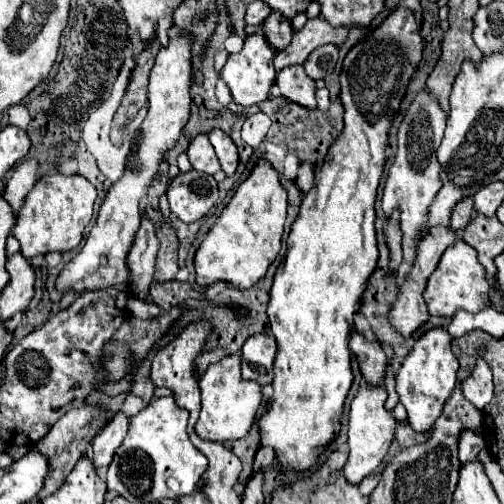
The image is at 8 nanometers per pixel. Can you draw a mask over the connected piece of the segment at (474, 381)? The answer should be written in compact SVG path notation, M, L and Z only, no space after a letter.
M479 363L471 377L461 381L461 391L467 401L471 401L477 409L485 409L493 399L493 379L487 363Z

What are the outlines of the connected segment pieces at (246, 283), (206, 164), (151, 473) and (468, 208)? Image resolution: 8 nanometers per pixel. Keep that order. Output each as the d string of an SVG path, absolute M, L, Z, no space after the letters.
M257 161L251 175L237 187L233 199L223 209L221 217L205 235L195 253L193 263L197 271L197 283L207 287L217 281L227 281L241 289L255 285L279 255L285 217L287 191L279 181L279 173L269 161Z
M197 135L189 149L187 149L187 155L189 155L189 161L193 165L195 171L199 173L207 173L207 175L215 175L221 167L219 167L219 161L217 161L217 155L215 155L215 149L211 147L211 141L207 135Z
M173 395L153 399L143 411L129 419L129 431L109 465L107 487L127 501L179 499L199 489L199 479L207 469L207 457L193 447L187 437L189 411L177 407Z
M467 197L467 199L459 201L453 207L453 211L451 211L451 225L455 225L455 229L461 231L471 217L473 217L473 199Z

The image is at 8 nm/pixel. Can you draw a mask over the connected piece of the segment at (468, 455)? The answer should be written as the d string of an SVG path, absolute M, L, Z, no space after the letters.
M463 433L463 437L459 439L459 461L465 463L473 463L479 457L479 451L485 447L485 441L481 439L481 435L475 433Z

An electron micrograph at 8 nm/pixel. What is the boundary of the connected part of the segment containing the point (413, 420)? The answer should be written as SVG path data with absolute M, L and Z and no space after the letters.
M433 327L425 331L413 345L411 353L405 357L395 381L397 381L397 395L407 409L409 423L415 431L423 433L429 431L435 419L441 415L443 403L449 399L457 385L457 357L451 351L451 335L445 327Z

